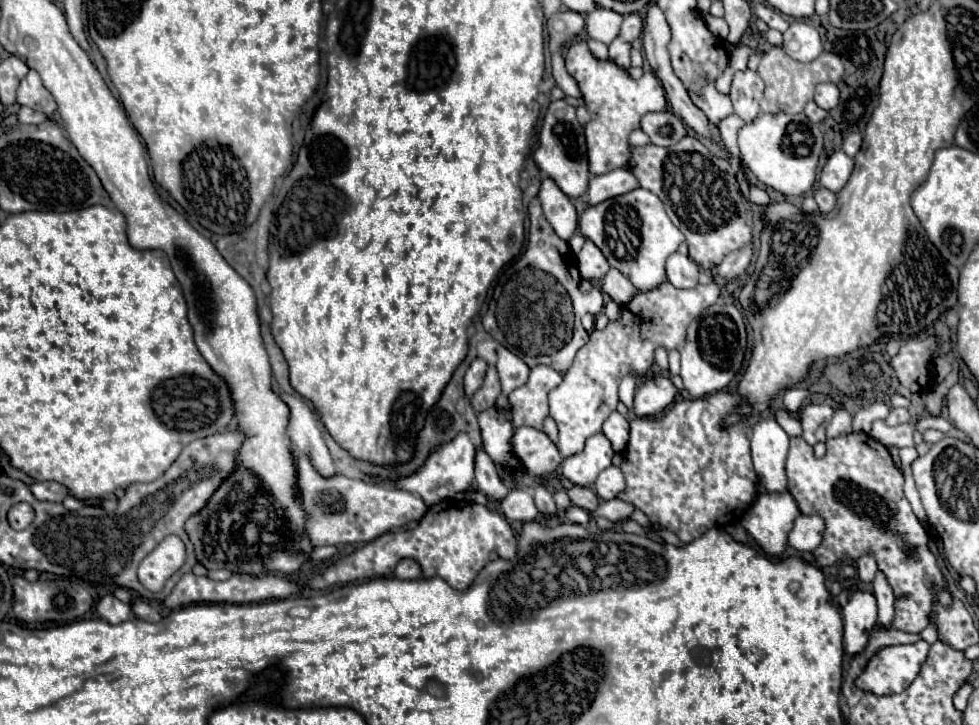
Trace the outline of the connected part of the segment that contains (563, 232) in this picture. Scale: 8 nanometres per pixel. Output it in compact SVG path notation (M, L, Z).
M543 176L539 200L543 204L543 214L553 226L553 230L563 238L569 240L573 232L577 230L577 210L569 196L561 192L561 188L555 184L553 178Z

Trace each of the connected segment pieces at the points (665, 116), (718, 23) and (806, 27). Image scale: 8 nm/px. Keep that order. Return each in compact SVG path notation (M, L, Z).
M669 110L649 112L641 118L641 130L651 138L657 146L669 146L681 140L687 132L683 122Z
M705 16L705 24L707 24L707 28L715 34L715 36L719 36L721 40L725 40L727 38L727 34L729 34L729 26L725 24L725 20L723 18L715 18L715 16Z
M795 20L783 34L783 50L799 62L813 62L821 52L823 44L819 32L805 20Z

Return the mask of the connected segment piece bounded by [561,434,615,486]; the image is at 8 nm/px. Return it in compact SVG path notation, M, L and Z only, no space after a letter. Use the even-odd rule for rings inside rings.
M595 434L585 442L585 448L577 456L565 458L561 472L577 486L591 486L601 470L611 466L615 450L605 434Z

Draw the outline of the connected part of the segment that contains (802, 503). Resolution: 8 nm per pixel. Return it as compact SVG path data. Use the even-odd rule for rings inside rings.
M865 432L829 438L827 440L827 454L823 458L815 458L813 446L809 446L801 436L793 436L789 444L787 456L787 490L795 498L801 514L819 514L825 518L825 536L819 548L815 548L813 556L817 566L831 566L841 558L857 560L861 554L871 550L877 558L879 568L889 576L889 584L895 596L903 596L903 600L895 602L895 618L891 628L901 632L919 634L927 626L927 614L933 608L933 584L939 590L943 586L943 574L937 566L933 552L929 550L927 532L913 514L905 494L903 494L903 474L891 460L889 450L871 438Z

